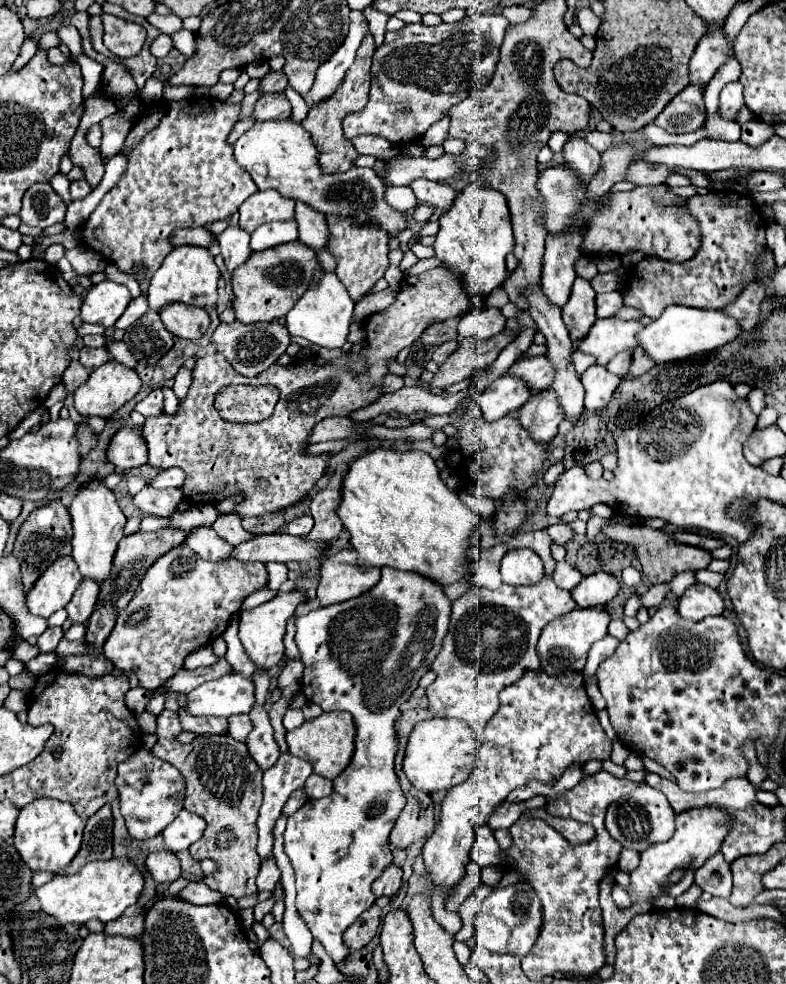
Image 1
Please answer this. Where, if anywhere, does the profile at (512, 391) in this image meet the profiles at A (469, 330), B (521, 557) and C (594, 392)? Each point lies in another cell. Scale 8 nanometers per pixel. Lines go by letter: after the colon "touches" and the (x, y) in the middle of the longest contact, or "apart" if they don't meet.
A: apart
B: apart
C: apart

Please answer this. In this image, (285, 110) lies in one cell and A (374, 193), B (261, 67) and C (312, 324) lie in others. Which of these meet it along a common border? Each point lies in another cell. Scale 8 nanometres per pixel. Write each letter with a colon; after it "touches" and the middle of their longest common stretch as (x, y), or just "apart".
A: touches (273, 119)
B: apart
C: apart

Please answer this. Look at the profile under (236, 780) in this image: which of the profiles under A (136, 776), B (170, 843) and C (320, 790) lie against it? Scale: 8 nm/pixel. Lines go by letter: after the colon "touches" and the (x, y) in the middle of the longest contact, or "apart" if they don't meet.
A: touches (177, 770)
B: touches (199, 816)
C: apart

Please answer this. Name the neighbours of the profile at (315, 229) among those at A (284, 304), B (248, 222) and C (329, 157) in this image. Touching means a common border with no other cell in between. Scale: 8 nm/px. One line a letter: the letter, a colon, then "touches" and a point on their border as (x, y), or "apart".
A: touches (307, 244)
B: touches (294, 209)
C: apart

